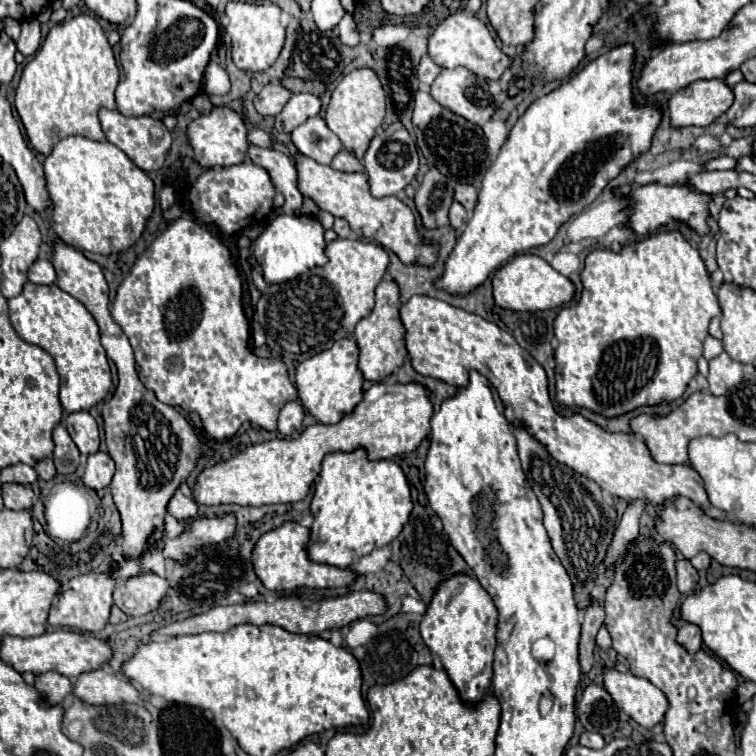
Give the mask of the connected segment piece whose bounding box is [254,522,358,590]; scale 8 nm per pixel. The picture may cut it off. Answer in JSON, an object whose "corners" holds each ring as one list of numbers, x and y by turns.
{"corners":[[284,522,280,528,266,532,262,540,258,540,254,548,254,572,268,590,294,590,300,586,346,588,358,578,358,574,352,568,336,568,310,560,308,542,310,542,310,528,298,522]]}

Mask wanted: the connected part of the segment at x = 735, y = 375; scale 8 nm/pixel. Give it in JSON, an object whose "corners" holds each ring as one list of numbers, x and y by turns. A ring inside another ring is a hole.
{"corners":[[726,352,710,360,710,372,708,372,708,382,710,382,710,392,714,396,720,396,734,384,742,380,742,364,730,360]]}

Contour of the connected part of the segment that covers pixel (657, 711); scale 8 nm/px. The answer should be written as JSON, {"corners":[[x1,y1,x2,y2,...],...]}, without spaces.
{"corners":[[604,668,602,678,604,688,616,706,640,726,652,728,664,720,668,700,654,684,632,674,622,674,616,668]]}

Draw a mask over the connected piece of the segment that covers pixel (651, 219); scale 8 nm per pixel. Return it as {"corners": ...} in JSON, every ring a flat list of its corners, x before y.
{"corners":[[646,184,646,186,634,186,628,192,628,198,632,200,632,204,630,204,632,214,628,218,628,224,638,234,648,234,648,232,656,230,658,226,664,226,670,220,682,220,690,228,694,228,698,234,706,234,708,232,708,226,706,226,706,216,708,216,706,202,710,198,706,194,694,192,692,188,686,188,686,186,664,186,664,184]]}

